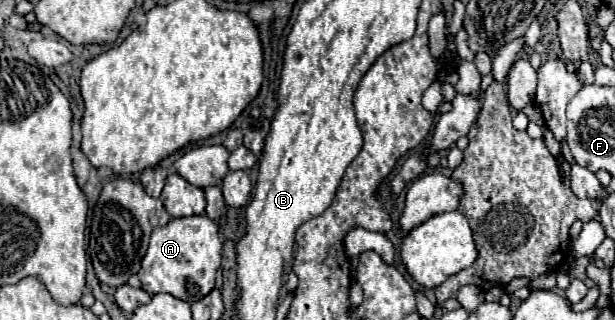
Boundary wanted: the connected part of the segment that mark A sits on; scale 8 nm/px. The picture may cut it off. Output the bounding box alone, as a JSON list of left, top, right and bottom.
[138,216,222,304]

